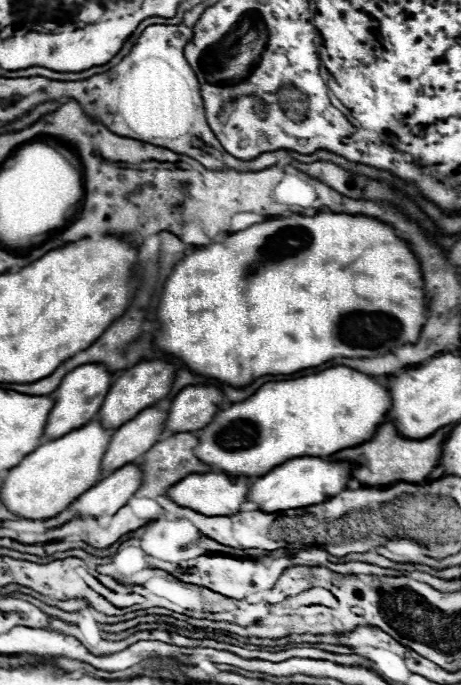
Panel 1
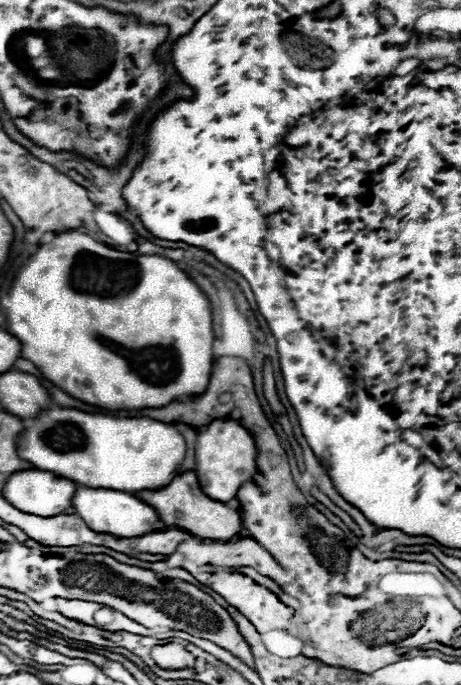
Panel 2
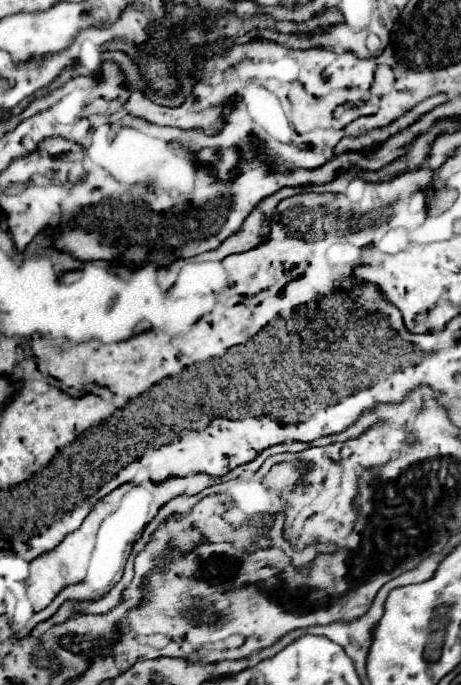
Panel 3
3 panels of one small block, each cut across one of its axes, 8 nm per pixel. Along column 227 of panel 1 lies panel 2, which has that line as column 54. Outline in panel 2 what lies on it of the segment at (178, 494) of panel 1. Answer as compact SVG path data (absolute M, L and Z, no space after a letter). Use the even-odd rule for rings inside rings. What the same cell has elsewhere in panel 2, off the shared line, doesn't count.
M24 470L8 478L4 498L22 512L36 516L58 516L72 506L78 484L44 470Z

